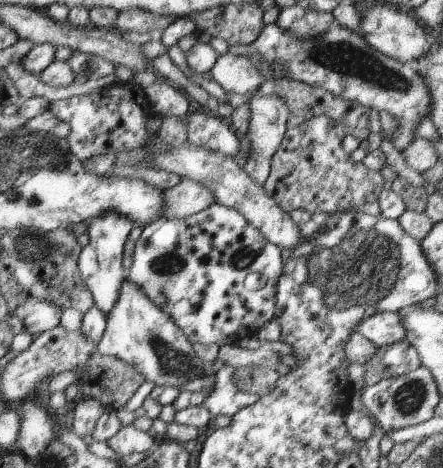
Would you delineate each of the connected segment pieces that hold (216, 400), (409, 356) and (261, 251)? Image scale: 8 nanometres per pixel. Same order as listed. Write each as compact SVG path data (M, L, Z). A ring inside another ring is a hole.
M222 366L215 373L213 390L203 400L202 405L211 416L233 416L238 410L259 400L257 394L239 392L235 388L233 376L235 368Z
M404 341L377 347L373 355L365 362L365 386L371 386L379 380L407 374L420 367L415 348Z
M213 202L207 206L205 210L200 210L191 216L175 220L159 217L152 223L145 225L139 238L135 241L131 256L131 266L127 270L128 273L125 274L125 278L131 282L133 286L137 286L137 288L149 298L153 306L158 306L159 310L163 310L163 312L172 319L173 324L181 330L191 346L197 344L207 346L211 344L220 347L227 343L237 344L244 336L255 334L258 328L261 328L265 322L272 319L275 312L275 286L282 268L281 256L279 256L279 254L281 254L280 248L271 244L259 230L251 226L239 211Z

